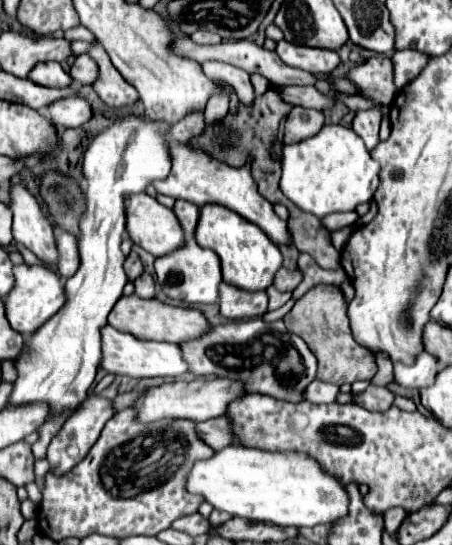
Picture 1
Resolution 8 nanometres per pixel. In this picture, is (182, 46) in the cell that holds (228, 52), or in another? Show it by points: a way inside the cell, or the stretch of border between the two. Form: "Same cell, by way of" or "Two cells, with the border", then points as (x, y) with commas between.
Same cell, by way of (205, 53)

